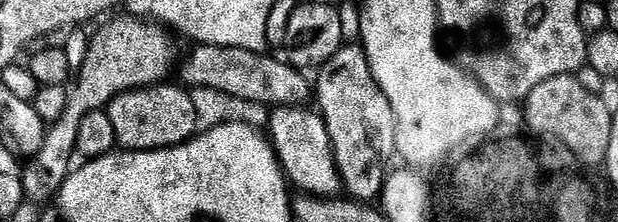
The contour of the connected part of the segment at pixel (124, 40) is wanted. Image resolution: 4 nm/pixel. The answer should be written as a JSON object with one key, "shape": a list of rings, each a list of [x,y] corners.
{"shape":[[[134,16],[126,17],[113,19],[92,40],[91,51],[83,58],[83,67],[80,70],[78,67],[75,90],[73,86],[61,120],[50,123],[41,152],[28,161],[31,163],[28,164],[27,171],[22,171],[21,177],[28,202],[47,204],[59,197],[59,189],[63,187],[73,169],[71,157],[76,157],[77,154],[75,145],[83,118],[106,111],[119,94],[166,83],[170,79],[167,77],[174,70],[176,73],[177,63],[180,61],[179,46],[175,43],[176,35],[160,23]]]}

